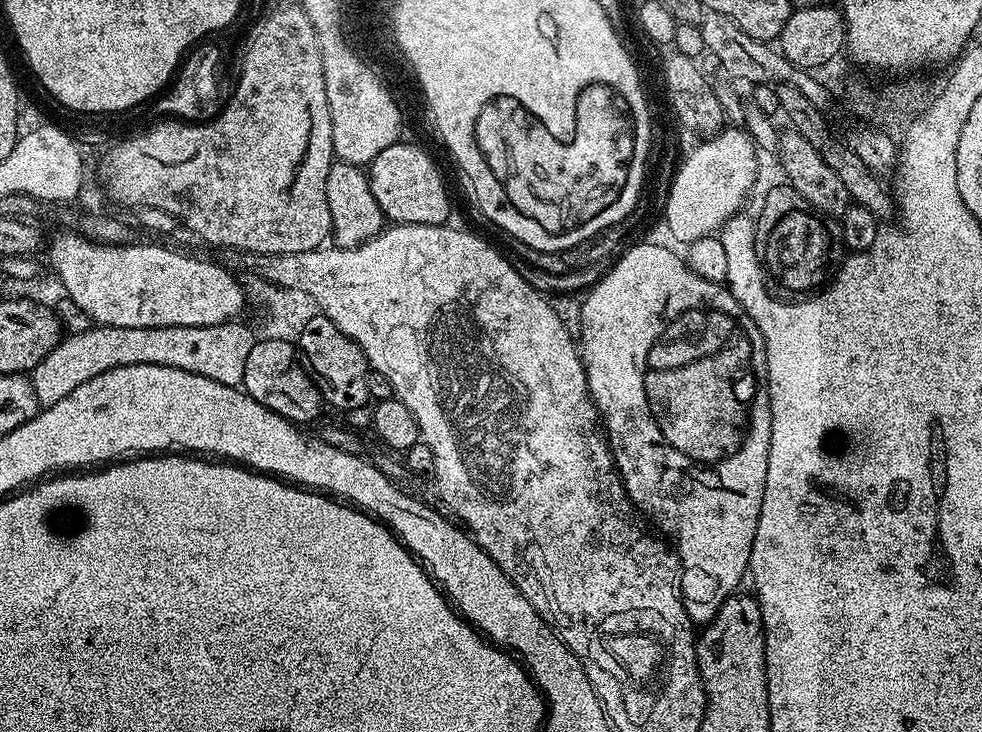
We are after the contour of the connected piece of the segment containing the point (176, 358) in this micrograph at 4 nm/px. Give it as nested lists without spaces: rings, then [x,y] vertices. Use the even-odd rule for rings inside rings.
[[[228,320],[224,324],[211,324],[210,326],[154,326],[143,328],[134,326],[94,326],[86,330],[86,334],[65,335],[42,362],[32,369],[30,379],[36,392],[41,409],[50,410],[62,402],[70,394],[70,390],[83,388],[90,378],[98,378],[98,374],[106,374],[106,370],[114,370],[118,366],[138,366],[149,364],[150,366],[174,366],[178,370],[190,370],[190,374],[202,374],[206,378],[214,378],[214,382],[222,382],[226,386],[235,388],[243,385],[246,374],[246,358],[250,350],[254,350],[258,336],[255,331],[248,329],[246,325],[236,320]]]

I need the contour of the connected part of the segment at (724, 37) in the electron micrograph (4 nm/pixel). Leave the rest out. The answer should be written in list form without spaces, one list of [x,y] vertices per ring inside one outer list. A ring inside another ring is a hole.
[[[705,11],[704,20],[699,21],[702,38],[707,55],[713,56],[736,80],[745,80],[748,86],[758,84],[789,84],[794,86],[796,65],[791,64],[779,47],[763,40],[750,38],[734,18],[726,18],[726,14]]]

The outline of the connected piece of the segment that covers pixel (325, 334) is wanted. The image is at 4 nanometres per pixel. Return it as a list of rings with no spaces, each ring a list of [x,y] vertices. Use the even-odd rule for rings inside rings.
[[[318,314],[311,318],[302,329],[302,334],[295,342],[304,363],[304,369],[310,373],[313,382],[318,386],[325,405],[341,408],[347,414],[355,408],[363,408],[369,403],[370,397],[366,390],[366,378],[369,374],[368,360],[363,350],[354,343],[330,318]]]

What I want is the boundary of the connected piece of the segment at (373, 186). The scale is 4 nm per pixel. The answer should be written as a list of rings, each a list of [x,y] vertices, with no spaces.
[[[397,142],[386,146],[367,165],[370,190],[392,224],[448,224],[448,192],[436,164],[416,144]]]

